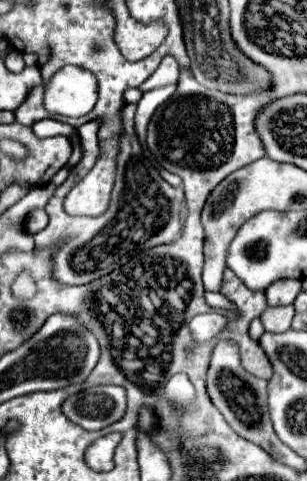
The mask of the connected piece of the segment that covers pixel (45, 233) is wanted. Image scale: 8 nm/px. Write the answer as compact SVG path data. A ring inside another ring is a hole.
M127 104L122 111L124 117L124 133L120 139L120 155L118 155L118 183L112 193L112 205L102 217L72 217L64 211L62 203L68 191L78 183L84 175L90 172L90 169L98 159L98 121L84 123L78 133L80 133L80 143L82 143L82 159L78 165L70 169L68 179L54 191L50 201L46 203L46 213L50 217L48 225L34 235L36 247L54 247L56 241L62 237L70 237L68 243L60 247L54 255L54 279L64 283L64 285L84 285L90 283L102 275L108 275L112 269L122 267L124 263L130 261L130 257L140 251L140 241L144 239L144 249L156 247L156 245L166 245L172 243L180 231L180 205L184 201L184 191L168 185L160 173L148 163L142 161L142 145L136 137L134 131L134 113L136 113L136 104ZM88 245L92 251L86 257L86 251L82 253L80 249Z

